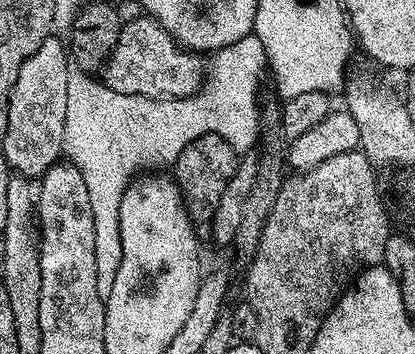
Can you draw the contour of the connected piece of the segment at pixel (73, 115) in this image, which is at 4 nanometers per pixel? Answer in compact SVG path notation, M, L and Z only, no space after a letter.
M255 34L242 38L238 42L234 42L225 48L219 48L217 52L211 53L210 63L206 68L204 83L201 84L199 90L192 96L187 96L181 100L151 100L145 96L135 96L134 94L118 94L114 90L110 90L103 82L99 82L91 75L80 74L75 77L74 82L69 83L66 90L66 130L64 131L64 150L63 155L66 157L67 163L73 164L82 174L83 181L86 182L86 190L90 190L90 210L94 210L94 258L98 262L98 294L107 297L110 294L110 286L114 286L114 274L118 274L118 262L122 262L122 234L120 233L120 207L124 201L124 195L129 184L137 179L141 174L151 173L153 170L164 170L164 167L175 165L178 154L182 154L182 150L186 150L186 146L190 146L190 142L194 142L198 138L202 138L206 134L214 134L220 136L226 142L230 142L230 146L238 154L248 154L257 147L260 138L260 110L262 100L256 95L260 92L260 79L265 79L266 69L268 68L268 59L266 58L266 50L262 46L262 42Z

